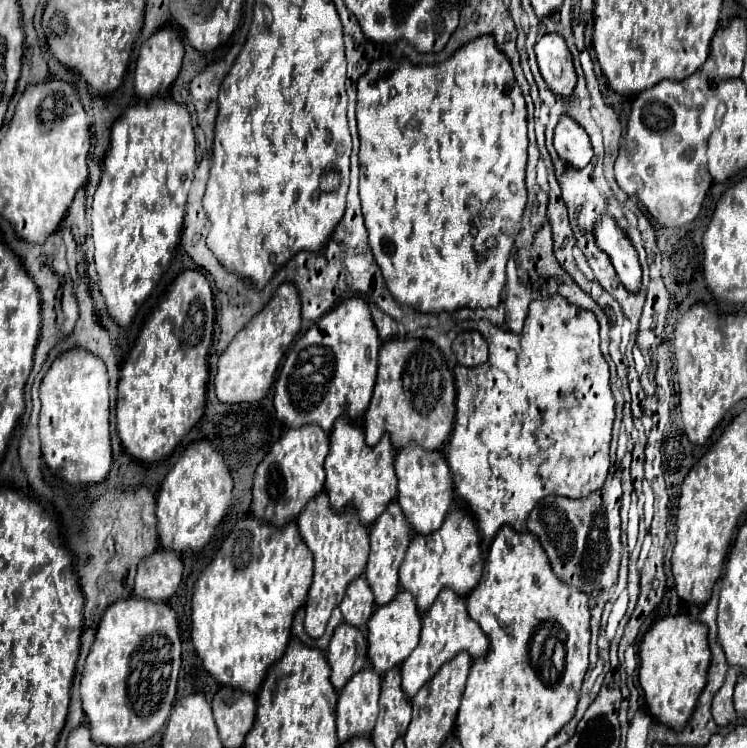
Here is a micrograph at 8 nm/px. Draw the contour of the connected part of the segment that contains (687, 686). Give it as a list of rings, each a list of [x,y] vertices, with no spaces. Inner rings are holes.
[[[687,614],[665,616],[647,630],[639,644],[639,684],[653,718],[675,730],[685,726],[685,720],[693,714],[697,698],[705,686],[709,658],[707,626],[691,620]]]

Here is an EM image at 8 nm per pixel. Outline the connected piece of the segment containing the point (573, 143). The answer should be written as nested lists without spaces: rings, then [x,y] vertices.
[[[563,118],[557,124],[555,150],[559,158],[575,170],[583,170],[593,158],[593,148],[587,132],[571,118]]]

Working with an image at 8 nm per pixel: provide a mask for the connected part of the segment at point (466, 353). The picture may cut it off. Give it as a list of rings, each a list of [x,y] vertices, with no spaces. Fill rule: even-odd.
[[[461,332],[453,340],[453,352],[463,366],[479,366],[487,358],[487,342],[479,332]]]

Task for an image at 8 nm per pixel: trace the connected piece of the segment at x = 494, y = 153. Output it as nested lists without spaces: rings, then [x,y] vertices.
[[[485,34],[473,42],[455,50],[451,58],[441,64],[419,66],[401,58],[397,62],[389,58],[375,60],[367,72],[357,80],[357,130],[359,130],[359,194],[369,232],[369,244],[375,254],[375,262],[383,270],[383,278],[401,304],[413,306],[419,312],[453,312],[459,308],[495,308],[501,302],[501,290],[505,286],[505,264],[511,254],[515,236],[521,230],[521,216],[527,204],[525,190],[525,164],[527,164],[527,110],[519,84],[515,82],[509,58],[497,50],[495,38]]]

